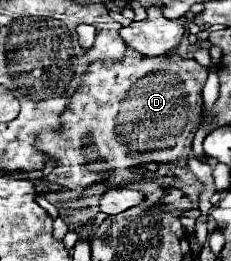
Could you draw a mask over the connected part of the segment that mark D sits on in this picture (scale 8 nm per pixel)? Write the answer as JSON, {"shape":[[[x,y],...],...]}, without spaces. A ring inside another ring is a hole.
{"shape":[[[126,49],[122,61],[90,65],[82,87],[78,87],[78,91],[72,95],[62,115],[60,129],[40,133],[38,149],[58,157],[58,167],[48,175],[48,179],[62,187],[82,191],[90,183],[114,187],[130,179],[142,179],[142,173],[136,173],[136,167],[146,161],[186,165],[190,145],[202,117],[202,87],[206,77],[208,69],[194,59],[146,57],[134,49]]]}

